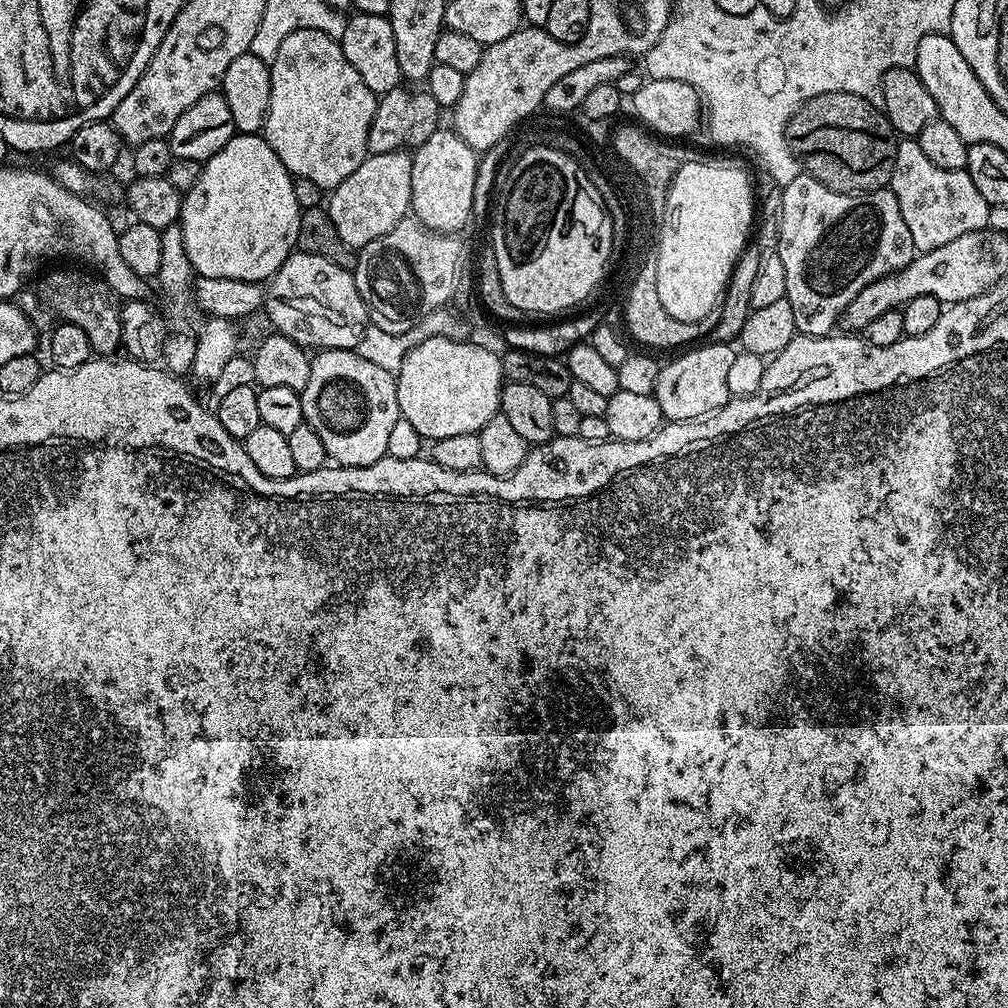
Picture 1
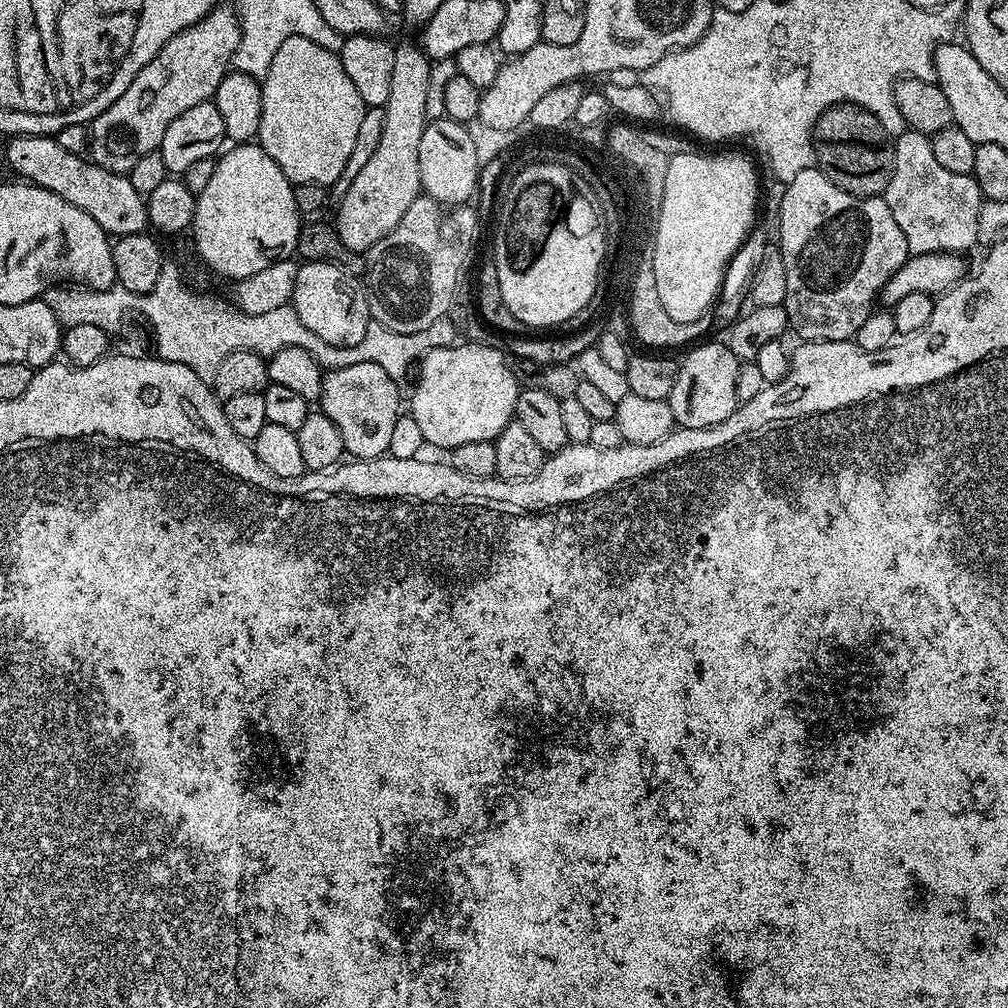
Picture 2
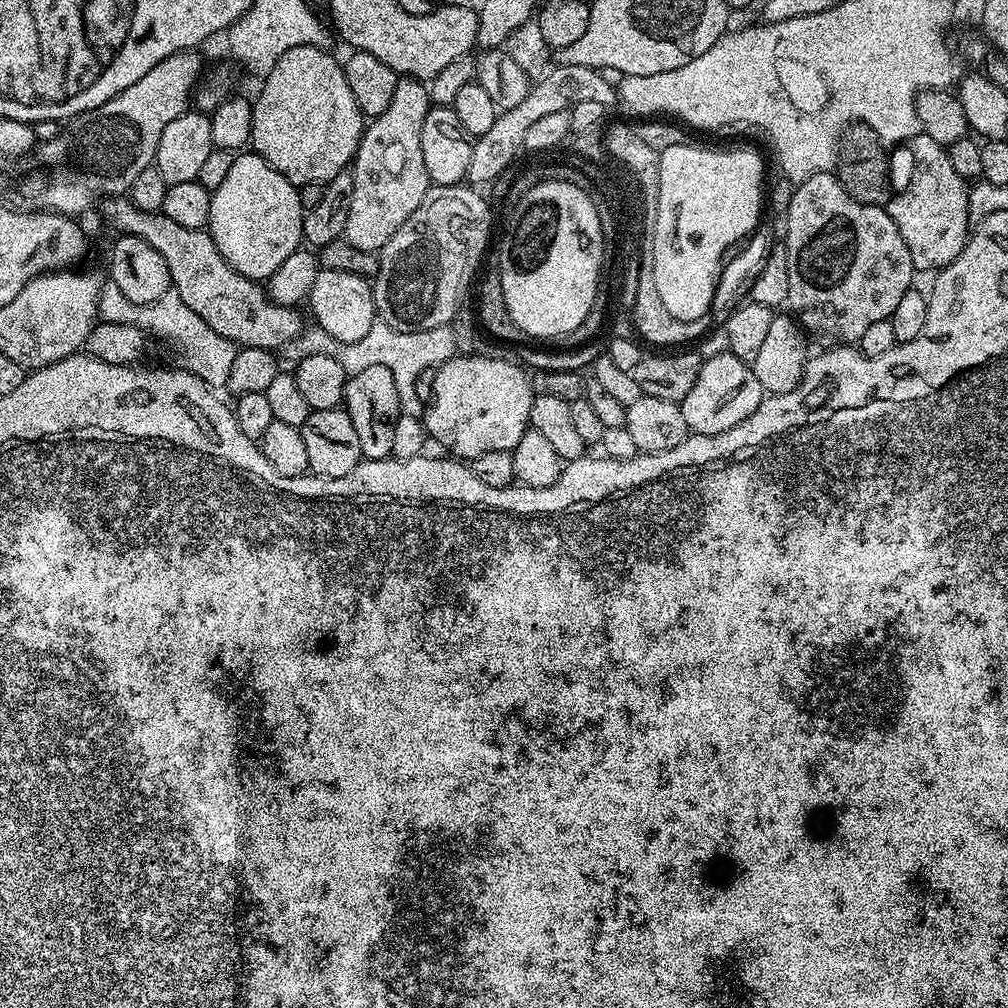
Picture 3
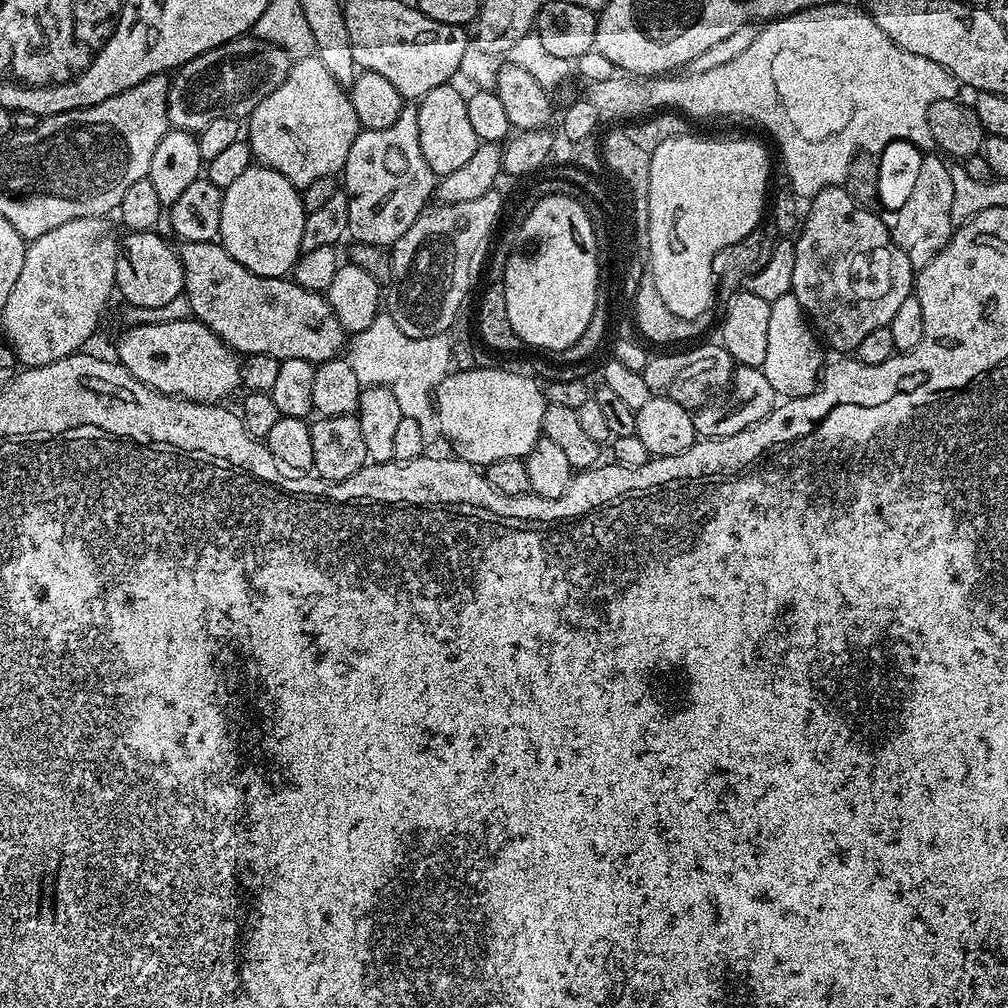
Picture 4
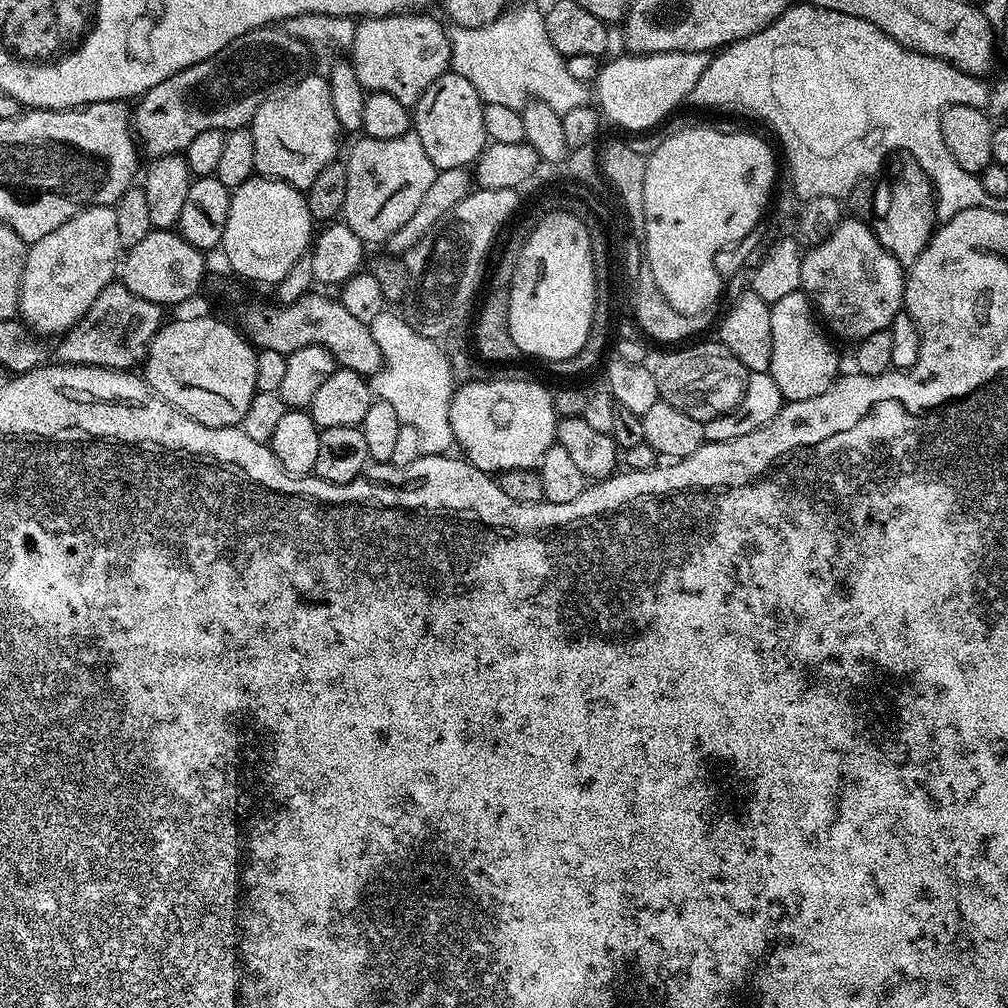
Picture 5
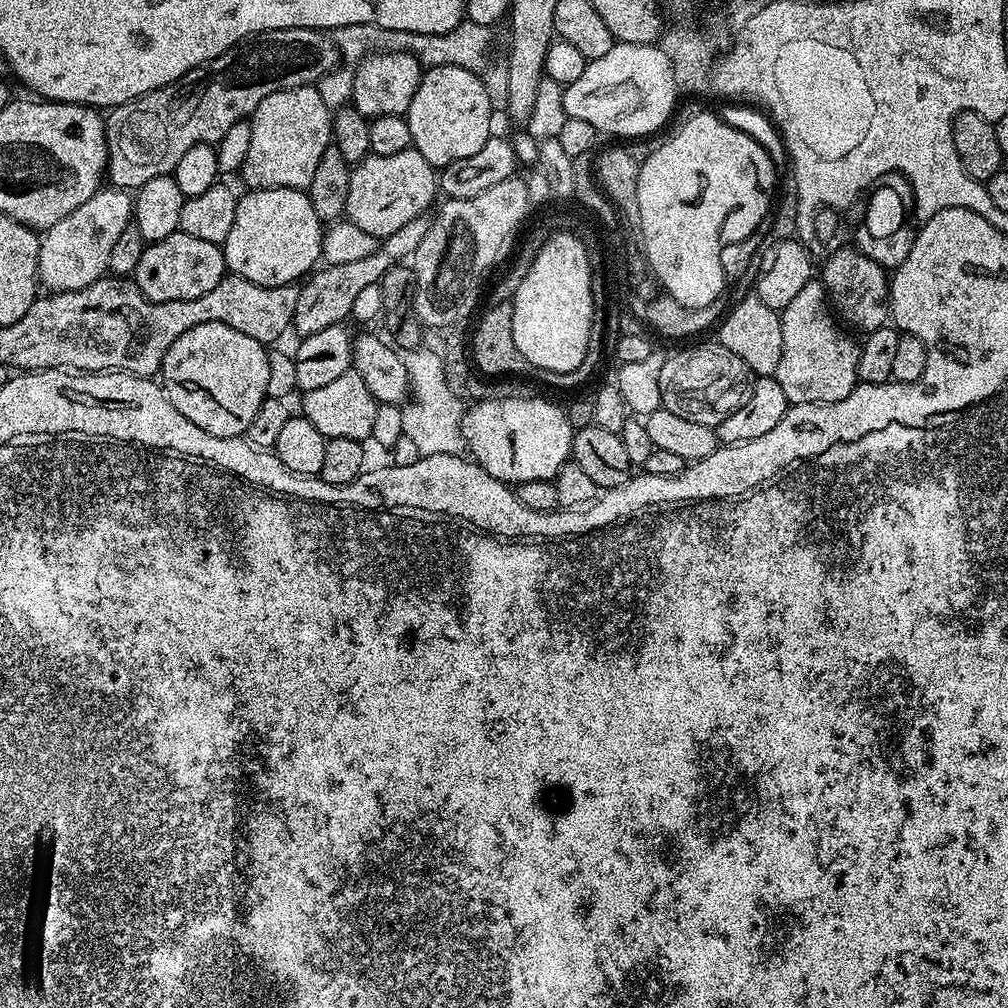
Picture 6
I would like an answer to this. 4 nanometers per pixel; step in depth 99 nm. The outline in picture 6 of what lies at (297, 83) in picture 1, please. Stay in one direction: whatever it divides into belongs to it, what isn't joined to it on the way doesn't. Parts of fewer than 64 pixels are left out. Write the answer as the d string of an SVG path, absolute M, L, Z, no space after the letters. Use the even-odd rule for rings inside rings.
M307 84L294 90L278 90L270 94L270 98L262 98L258 106L252 112L250 123L250 150L246 150L246 162L242 162L238 173L248 183L249 189L257 188L298 188L307 190L310 186L310 178L314 178L314 169L318 167L318 161L322 154L332 144L332 118L333 113L322 102L322 94L319 87Z

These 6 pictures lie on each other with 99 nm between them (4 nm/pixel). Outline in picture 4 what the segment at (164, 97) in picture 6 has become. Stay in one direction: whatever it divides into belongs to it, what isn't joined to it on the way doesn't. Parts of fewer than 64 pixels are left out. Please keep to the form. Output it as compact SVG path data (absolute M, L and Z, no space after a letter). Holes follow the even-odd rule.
M245 34L226 42L175 69L168 86L168 123L172 128L198 134L206 125L214 122L214 118L247 118L252 115L258 102L266 98L266 94L274 94L274 90L286 82L293 63L293 53L274 46L269 40L260 40L254 34Z

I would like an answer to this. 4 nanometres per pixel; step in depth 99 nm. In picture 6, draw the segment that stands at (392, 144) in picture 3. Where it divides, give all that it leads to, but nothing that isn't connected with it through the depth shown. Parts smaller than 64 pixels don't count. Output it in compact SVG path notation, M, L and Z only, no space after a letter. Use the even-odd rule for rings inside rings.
M416 148L402 150L402 154L386 154L385 156L367 156L362 163L355 165L350 174L350 194L346 194L346 216L358 230L366 230L366 234L383 238L394 234L401 226L406 226L414 218L425 215L433 207L432 199L438 196L438 172L432 167Z

